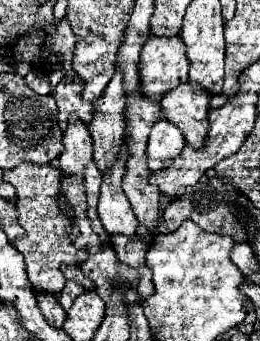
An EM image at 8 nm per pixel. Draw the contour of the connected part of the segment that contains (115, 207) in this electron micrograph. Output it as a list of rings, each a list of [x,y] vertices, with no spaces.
[[[127,136],[119,150],[117,162],[103,174],[101,196],[99,196],[99,218],[109,234],[135,236],[137,218],[121,188],[121,180],[125,176],[125,164],[127,164]]]

